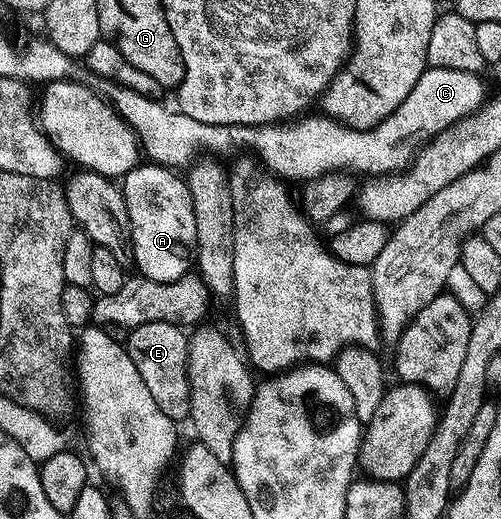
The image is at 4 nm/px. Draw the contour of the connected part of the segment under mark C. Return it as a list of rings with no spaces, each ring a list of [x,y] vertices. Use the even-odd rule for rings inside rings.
[[[428,67],[421,78],[417,78],[417,86],[405,94],[405,102],[401,102],[401,106],[397,106],[397,110],[393,110],[393,114],[385,117],[375,128],[349,128],[325,114],[320,115],[320,126],[335,132],[335,156],[315,156],[315,148],[311,145],[315,136],[307,129],[306,122],[301,120],[303,118],[294,122],[240,127],[239,140],[251,148],[255,147],[264,160],[262,163],[276,177],[287,182],[306,182],[333,169],[352,170],[357,174],[398,172],[411,163],[424,142],[475,112],[484,103],[483,84],[479,79],[473,72]]]

